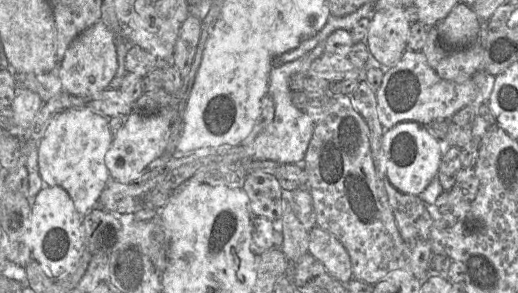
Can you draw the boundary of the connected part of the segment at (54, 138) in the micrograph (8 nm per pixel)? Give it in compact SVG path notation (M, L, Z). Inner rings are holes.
M78 107L59 113L38 144L38 166L44 186L63 188L81 216L98 206L100 194L108 183L110 174L105 156L112 139L106 116L92 108Z

